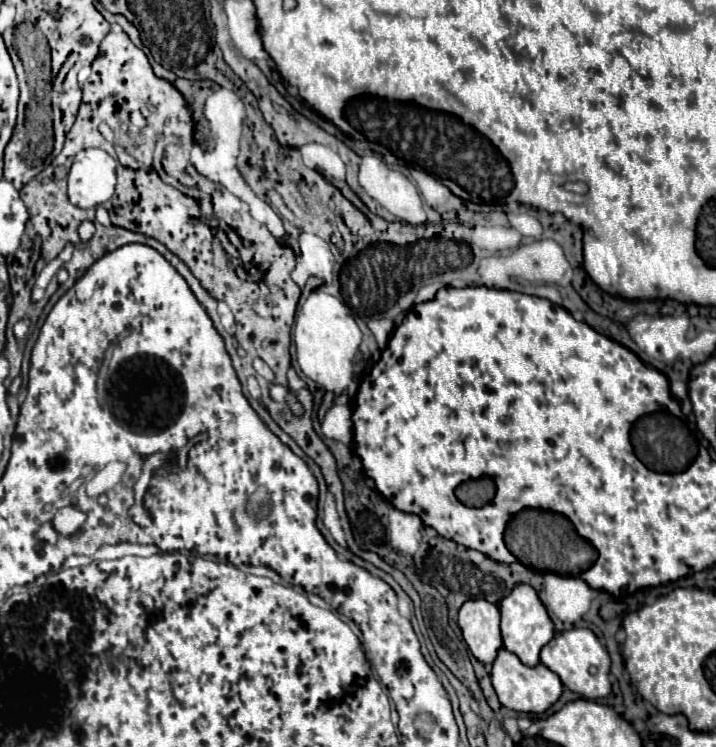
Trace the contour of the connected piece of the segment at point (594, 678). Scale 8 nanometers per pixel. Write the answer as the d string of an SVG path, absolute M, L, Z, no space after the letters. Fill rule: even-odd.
M569 629L563 633L557 633L541 651L541 663L547 665L553 673L557 673L567 689L573 693L583 695L585 699L599 699L607 697L611 693L609 683L609 655L607 649L599 643L595 633L591 629ZM597 667L597 675L591 675L589 669Z

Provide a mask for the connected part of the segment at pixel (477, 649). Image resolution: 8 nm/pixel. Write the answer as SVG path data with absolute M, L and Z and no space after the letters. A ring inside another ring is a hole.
M483 599L465 601L459 609L457 621L463 631L463 639L481 663L493 663L499 649L503 647L499 615L499 607Z

